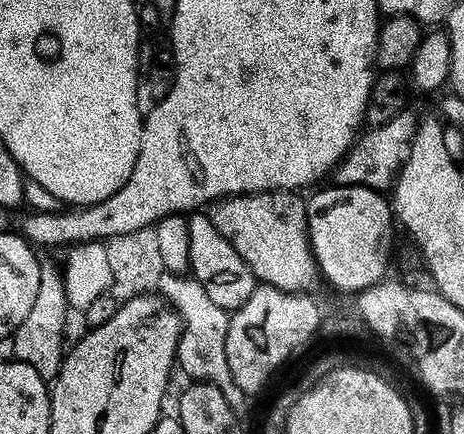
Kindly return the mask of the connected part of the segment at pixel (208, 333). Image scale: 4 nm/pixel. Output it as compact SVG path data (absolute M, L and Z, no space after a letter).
M184 278L184 288L178 292L178 300L174 300L174 296L166 296L165 300L180 317L181 331L177 348L179 369L181 367L192 380L231 381L232 375L225 356L226 330L230 319L227 309L215 306L205 288L195 278Z

